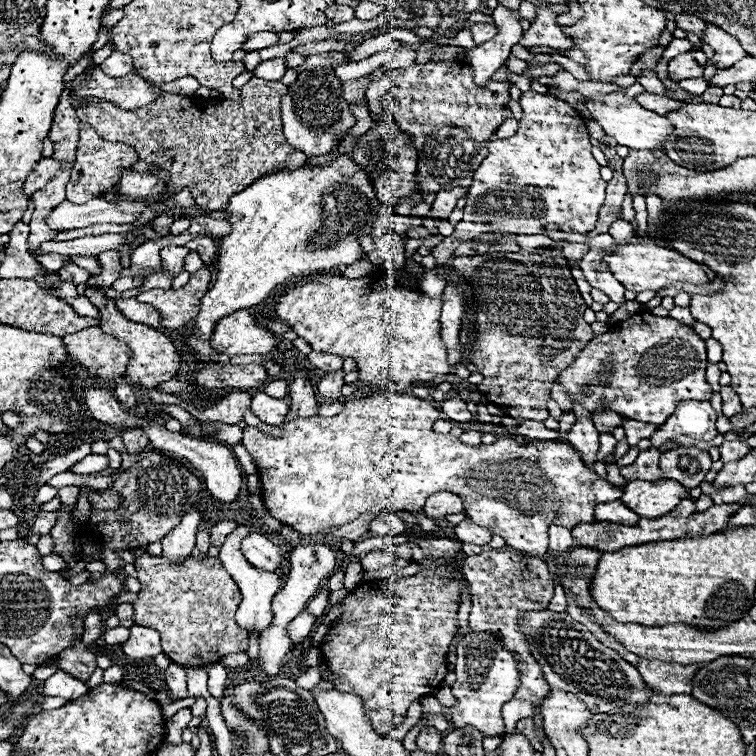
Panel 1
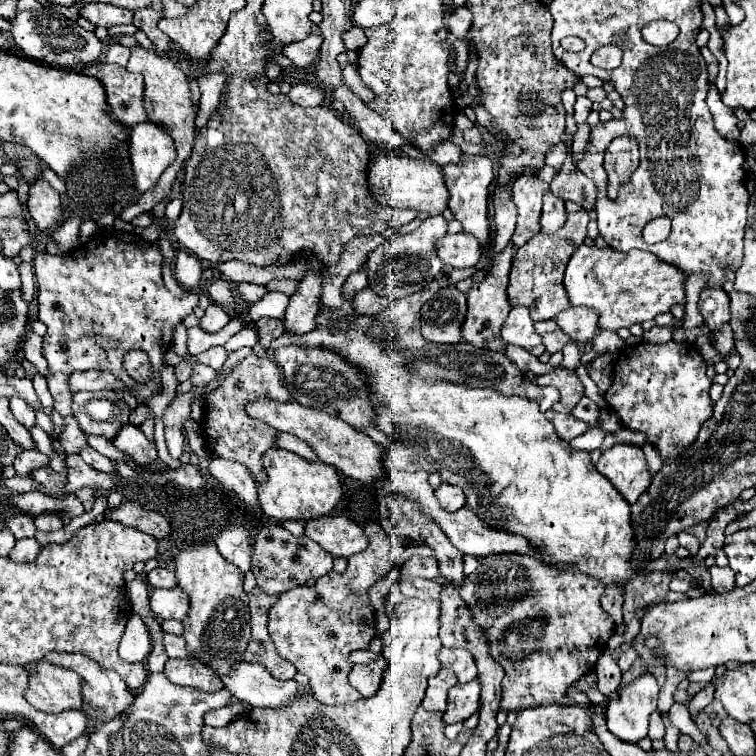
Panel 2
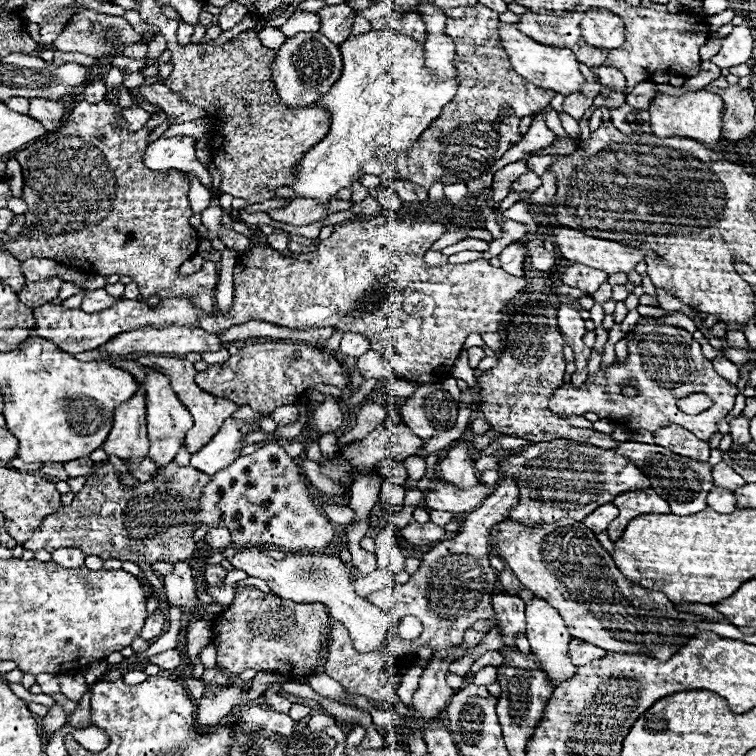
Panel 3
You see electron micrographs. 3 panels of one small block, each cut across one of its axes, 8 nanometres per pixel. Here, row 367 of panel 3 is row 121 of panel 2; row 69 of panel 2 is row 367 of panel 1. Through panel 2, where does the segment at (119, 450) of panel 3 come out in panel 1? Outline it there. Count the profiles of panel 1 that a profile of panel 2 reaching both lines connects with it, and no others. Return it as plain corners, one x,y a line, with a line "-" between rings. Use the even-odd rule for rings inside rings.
100,326
68,334
62,342
70,358
88,368
90,376
94,376
98,384
116,384
130,360
130,348
122,340
102,332

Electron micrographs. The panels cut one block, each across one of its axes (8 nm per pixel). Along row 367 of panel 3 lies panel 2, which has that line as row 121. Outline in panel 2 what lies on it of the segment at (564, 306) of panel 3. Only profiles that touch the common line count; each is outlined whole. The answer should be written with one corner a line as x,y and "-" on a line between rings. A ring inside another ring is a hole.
586,96
576,98
576,104
574,104
574,120
576,120
576,124
584,124
590,112
592,112
592,102

